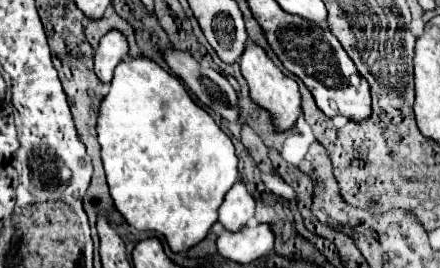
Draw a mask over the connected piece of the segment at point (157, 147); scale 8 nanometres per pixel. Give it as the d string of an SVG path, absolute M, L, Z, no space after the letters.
M137 56L115 68L109 94L103 98L99 108L97 140L101 144L101 160L115 208L137 230L153 230L161 234L173 252L191 248L207 236L211 226L217 222L217 210L225 192L239 178L231 138L201 106L193 102L177 76L163 70L147 56Z

